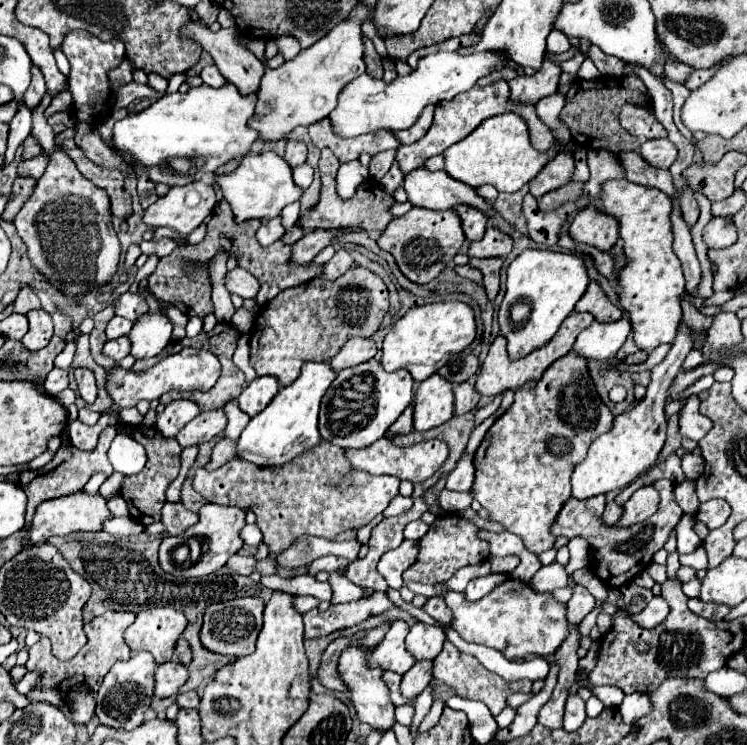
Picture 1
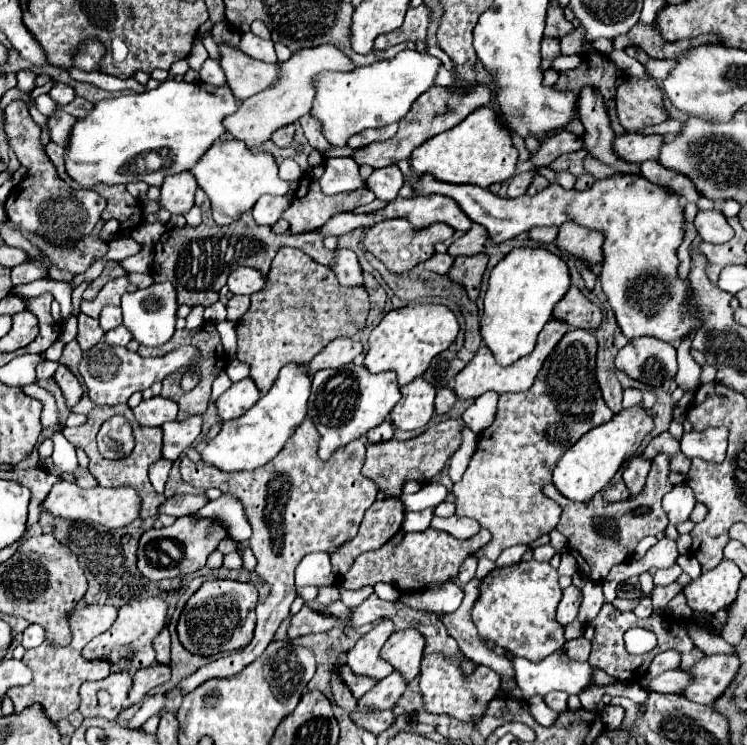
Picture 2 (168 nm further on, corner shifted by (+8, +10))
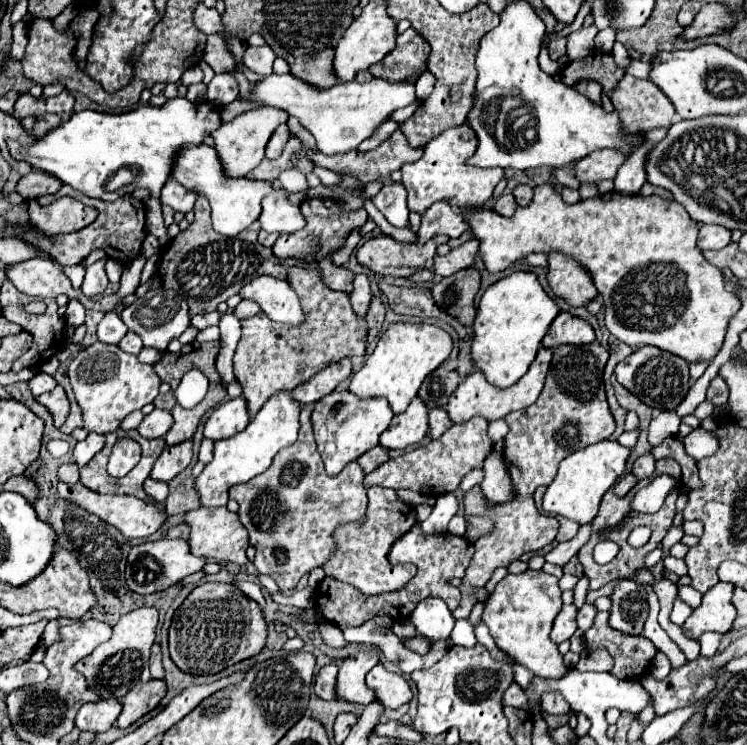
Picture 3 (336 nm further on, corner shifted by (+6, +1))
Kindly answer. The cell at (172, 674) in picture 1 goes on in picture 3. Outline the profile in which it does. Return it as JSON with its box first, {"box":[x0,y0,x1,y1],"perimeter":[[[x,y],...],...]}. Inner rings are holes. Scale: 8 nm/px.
{"box":[117,681,165,729],"perimeter":[[[147,681],[147,683],[137,683],[123,699],[123,711],[117,717],[117,727],[119,729],[127,729],[129,725],[133,725],[137,719],[141,719],[143,715],[147,715],[149,711],[153,711],[161,699],[165,697],[165,683],[163,681]]]}

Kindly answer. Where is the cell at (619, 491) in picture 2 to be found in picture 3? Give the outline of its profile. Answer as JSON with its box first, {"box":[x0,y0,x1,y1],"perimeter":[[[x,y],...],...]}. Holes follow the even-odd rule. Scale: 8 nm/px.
{"box":[613,473,637,495],"perimeter":[[[627,473],[625,477],[621,477],[621,479],[619,479],[619,483],[615,485],[613,493],[615,493],[615,495],[625,495],[625,493],[635,485],[635,483],[637,483],[635,475],[633,475],[633,473]]]}

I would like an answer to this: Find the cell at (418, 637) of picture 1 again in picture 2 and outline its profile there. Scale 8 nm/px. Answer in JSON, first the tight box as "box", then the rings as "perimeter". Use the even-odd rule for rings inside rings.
{"box":[381,628,425,680],"perimeter":[[[407,628],[393,632],[385,642],[381,656],[393,664],[397,672],[403,674],[405,680],[413,680],[419,674],[419,664],[423,658],[425,638],[417,628]]]}

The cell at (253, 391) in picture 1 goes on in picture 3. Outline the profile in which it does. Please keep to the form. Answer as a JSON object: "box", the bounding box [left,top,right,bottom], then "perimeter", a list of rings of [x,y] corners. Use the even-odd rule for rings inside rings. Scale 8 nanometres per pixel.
{"box":[203,397,249,441],"perimeter":[[[243,397],[231,399],[217,407],[211,417],[205,421],[203,435],[211,441],[219,441],[225,437],[233,437],[239,431],[243,431],[249,423],[249,413]]]}

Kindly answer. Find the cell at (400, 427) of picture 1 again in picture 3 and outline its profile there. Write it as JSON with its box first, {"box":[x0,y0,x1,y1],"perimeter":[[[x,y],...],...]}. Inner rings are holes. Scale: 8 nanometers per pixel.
{"box":[357,445,389,475],"perimeter":[[[377,445],[377,447],[373,447],[371,451],[367,451],[365,455],[361,455],[359,459],[357,459],[357,463],[361,465],[361,469],[363,469],[363,473],[367,475],[367,473],[371,473],[371,471],[375,471],[379,465],[383,465],[385,461],[389,459],[389,455],[387,455],[387,451],[381,447],[381,445]]]}

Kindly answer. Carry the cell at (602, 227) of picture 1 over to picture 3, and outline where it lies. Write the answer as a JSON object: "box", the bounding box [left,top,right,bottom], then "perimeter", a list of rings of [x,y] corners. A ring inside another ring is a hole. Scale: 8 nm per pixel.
{"box":[547,251,597,307],"perimeter":[[[553,251],[547,255],[549,259],[549,271],[547,281],[553,293],[561,299],[565,299],[573,307],[587,305],[597,297],[597,289],[583,267],[565,255]]]}

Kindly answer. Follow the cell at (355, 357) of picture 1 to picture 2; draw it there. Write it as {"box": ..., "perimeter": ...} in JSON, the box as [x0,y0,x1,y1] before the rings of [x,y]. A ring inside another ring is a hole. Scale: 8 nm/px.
{"box":[309,338,363,374],"perimeter":[[[337,338],[329,342],[309,364],[309,374],[315,374],[323,368],[341,368],[355,360],[363,352],[363,346],[357,338]]]}

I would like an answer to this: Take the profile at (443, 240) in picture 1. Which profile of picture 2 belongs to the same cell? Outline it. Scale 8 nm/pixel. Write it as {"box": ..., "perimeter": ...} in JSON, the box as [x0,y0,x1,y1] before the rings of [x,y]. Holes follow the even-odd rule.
{"box":[363,218,453,274],"perimeter":[[[393,218],[393,220],[385,220],[385,222],[379,222],[375,226],[371,226],[363,238],[363,246],[373,254],[377,256],[391,272],[397,272],[397,274],[403,274],[407,272],[409,268],[415,268],[417,264],[429,260],[433,254],[435,254],[435,244],[437,242],[445,242],[447,238],[453,236],[453,228],[451,226],[445,226],[441,222],[433,224],[433,226],[427,226],[427,228],[421,228],[421,230],[413,230],[409,226],[409,222],[405,222],[405,218]]]}

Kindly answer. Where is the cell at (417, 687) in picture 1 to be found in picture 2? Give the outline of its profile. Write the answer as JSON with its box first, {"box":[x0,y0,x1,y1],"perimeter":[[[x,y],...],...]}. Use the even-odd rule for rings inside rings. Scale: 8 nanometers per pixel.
{"box":[359,672,407,708],"perimeter":[[[393,672],[387,678],[383,678],[381,682],[377,682],[377,686],[373,690],[369,690],[365,696],[359,698],[359,706],[361,708],[393,708],[399,700],[399,696],[405,692],[407,682],[405,678],[401,678],[401,674]]]}

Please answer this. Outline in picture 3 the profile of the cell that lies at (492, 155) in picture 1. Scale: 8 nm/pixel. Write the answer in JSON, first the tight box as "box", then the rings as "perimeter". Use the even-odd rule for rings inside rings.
{"box":[401,123,505,213],"perimeter":[[[463,123],[459,127],[443,131],[439,137],[429,141],[423,149],[423,157],[415,163],[401,167],[401,183],[409,193],[409,211],[425,213],[435,201],[445,201],[463,211],[479,209],[491,197],[495,185],[505,177],[503,169],[479,169],[469,167],[465,161],[475,153],[477,137],[473,129]]]}

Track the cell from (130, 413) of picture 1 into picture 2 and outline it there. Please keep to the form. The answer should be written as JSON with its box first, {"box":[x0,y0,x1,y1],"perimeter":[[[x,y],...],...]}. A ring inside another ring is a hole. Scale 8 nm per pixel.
{"box":[133,396,179,426],"perimeter":[[[153,396],[149,400],[143,400],[137,408],[133,408],[133,414],[141,426],[161,426],[177,418],[179,406],[169,398]]]}

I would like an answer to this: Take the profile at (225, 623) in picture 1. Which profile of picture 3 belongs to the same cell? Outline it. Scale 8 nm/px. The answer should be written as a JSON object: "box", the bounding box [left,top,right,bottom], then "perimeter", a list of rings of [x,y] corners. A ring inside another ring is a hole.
{"box":[169,583,267,675],"perimeter":[[[201,583],[177,607],[169,627],[171,661],[191,675],[215,675],[229,665],[255,657],[267,641],[261,607],[233,583]]]}

